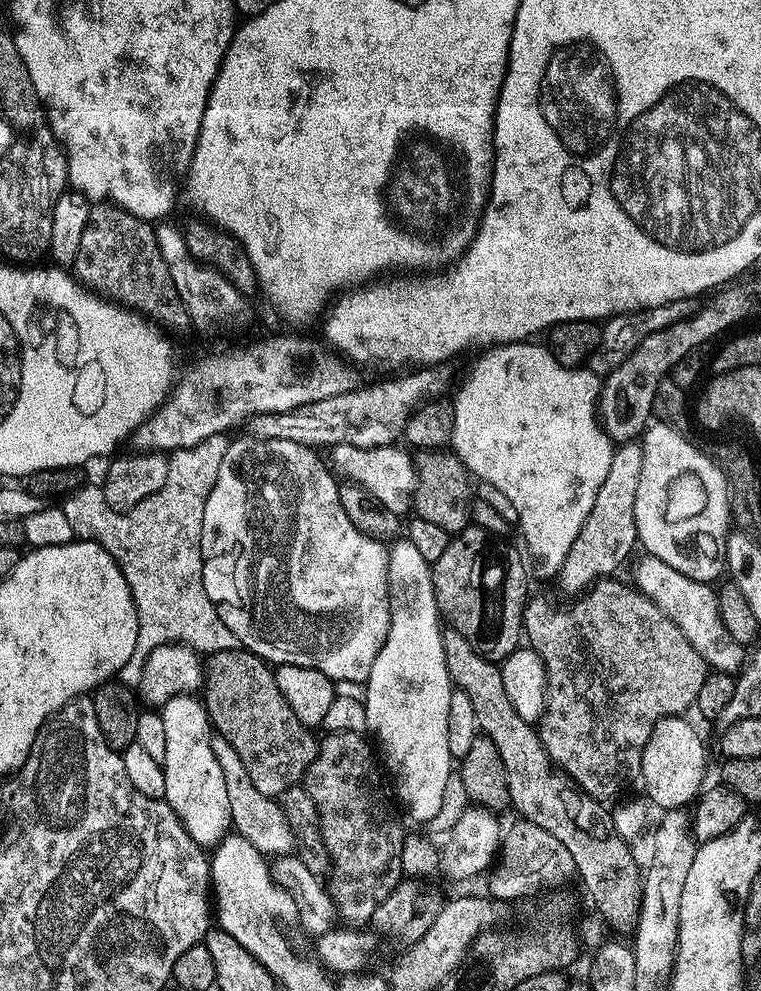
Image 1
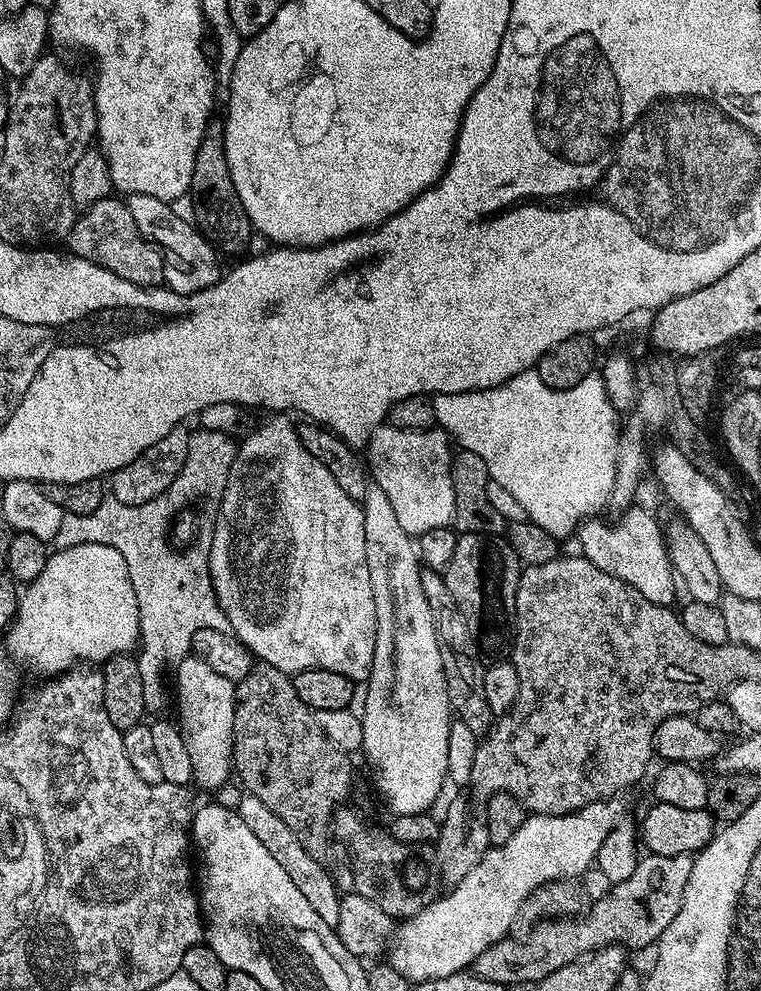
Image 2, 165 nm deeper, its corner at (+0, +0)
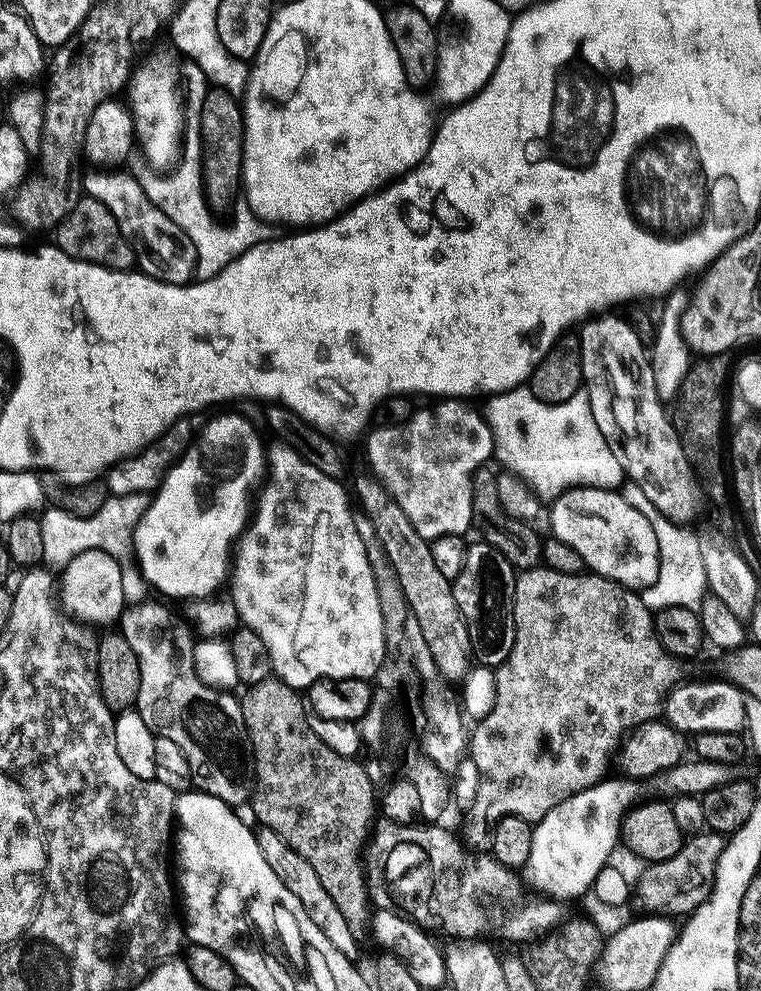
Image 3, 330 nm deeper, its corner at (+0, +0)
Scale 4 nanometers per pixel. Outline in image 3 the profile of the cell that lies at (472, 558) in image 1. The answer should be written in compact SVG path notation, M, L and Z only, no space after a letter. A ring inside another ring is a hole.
M469 543L466 566L462 568L462 574L458 574L458 578L452 581L452 593L468 627L468 637L472 643L472 654L475 663L495 670L500 667L502 662L508 660L510 650L514 650L514 638L516 637L516 631L514 630L514 590L516 589L518 572L493 544L479 543Z

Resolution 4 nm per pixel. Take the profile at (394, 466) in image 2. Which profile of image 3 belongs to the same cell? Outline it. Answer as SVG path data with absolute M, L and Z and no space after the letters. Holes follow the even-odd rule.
M444 398L433 408L424 408L413 411L412 417L401 424L391 424L389 428L373 427L367 433L368 436L368 462L372 475L377 476L386 486L386 490L394 498L394 502L398 502L398 506L402 506L402 510L406 510L406 518L410 518L410 523L414 526L414 530L418 530L418 534L422 534L422 538L429 542L442 538L443 536L464 536L467 528L473 527L472 518L472 478L477 472L485 467L484 464L494 456L494 443L492 440L492 427L489 426L487 419L483 415L480 416L471 408L471 403L465 402L460 398Z

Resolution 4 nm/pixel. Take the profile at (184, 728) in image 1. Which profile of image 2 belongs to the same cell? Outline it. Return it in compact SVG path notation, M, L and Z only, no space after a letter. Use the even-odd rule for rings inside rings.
M185 655L175 665L176 700L180 703L178 727L184 736L186 751L190 754L192 779L204 788L220 788L234 772L232 763L232 735L234 734L234 710L236 709L236 684L230 678L222 678L200 656Z

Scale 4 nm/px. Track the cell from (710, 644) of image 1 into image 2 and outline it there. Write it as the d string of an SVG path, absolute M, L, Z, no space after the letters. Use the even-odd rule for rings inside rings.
M633 506L623 513L617 524L607 524L601 518L589 518L580 525L579 551L598 570L606 570L606 574L617 576L622 582L634 586L642 598L650 598L655 604L671 605L678 592L678 577L672 570L672 560L668 556L665 544L666 532L660 524L644 508Z

